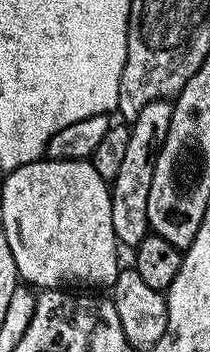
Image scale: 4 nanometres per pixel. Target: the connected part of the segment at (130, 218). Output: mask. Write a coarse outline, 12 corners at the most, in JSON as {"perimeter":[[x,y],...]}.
{"perimeter":[[173,102],[147,104],[129,126],[111,184],[122,247],[151,233],[147,195]]}

